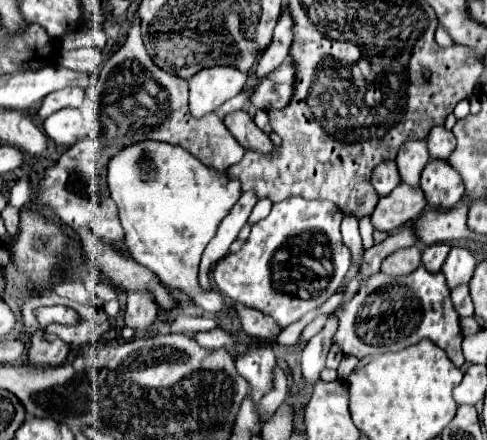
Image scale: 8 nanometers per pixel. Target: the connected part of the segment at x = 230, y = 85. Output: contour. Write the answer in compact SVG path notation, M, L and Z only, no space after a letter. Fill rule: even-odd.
M212 66L196 72L190 78L190 112L202 118L218 110L226 100L236 96L246 86L248 76L234 66Z

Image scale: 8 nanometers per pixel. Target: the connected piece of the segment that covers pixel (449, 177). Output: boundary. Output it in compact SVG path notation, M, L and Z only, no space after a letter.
M430 160L420 178L420 188L434 208L454 208L464 196L464 184L460 174L448 164L448 160Z

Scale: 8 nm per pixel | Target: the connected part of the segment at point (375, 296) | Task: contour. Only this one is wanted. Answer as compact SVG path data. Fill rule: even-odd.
M424 266L408 276L388 276L382 272L374 274L366 286L362 286L348 304L344 304L344 310L338 316L338 332L334 336L344 354L352 354L356 358L398 352L424 338L440 346L454 366L460 368L466 362L460 352L460 314L450 300L450 288L444 284L444 274L432 274Z

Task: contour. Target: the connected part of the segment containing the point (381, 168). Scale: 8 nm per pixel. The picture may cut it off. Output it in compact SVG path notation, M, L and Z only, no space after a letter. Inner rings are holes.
M386 160L384 164L378 164L372 172L372 186L380 196L388 196L400 182L402 182L400 172L394 160Z

